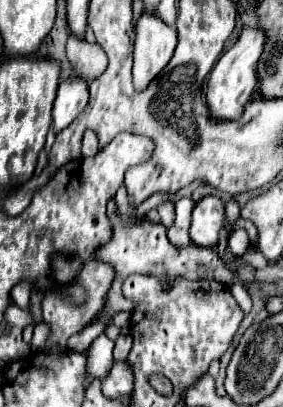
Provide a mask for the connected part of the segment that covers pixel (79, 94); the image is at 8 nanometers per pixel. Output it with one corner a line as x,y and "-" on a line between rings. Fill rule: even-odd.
82,78
60,82
52,108
54,132
58,134
60,130
64,130
78,116
78,112
84,110
86,104
88,104
88,82
84,82

